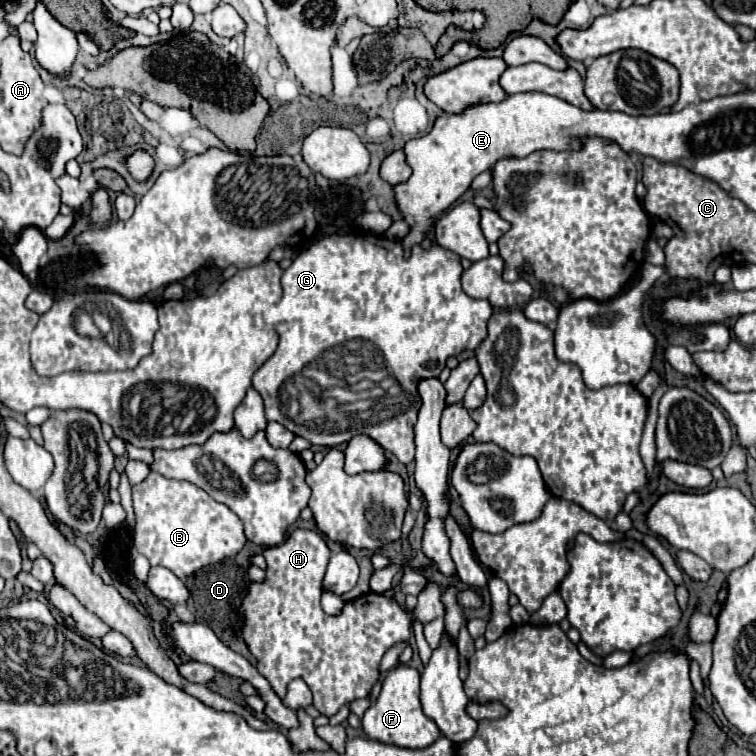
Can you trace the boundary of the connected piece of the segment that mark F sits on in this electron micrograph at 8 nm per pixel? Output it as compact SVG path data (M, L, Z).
M398 665L386 673L378 701L362 717L362 729L374 741L382 741L398 747L410 747L410 749L428 747L440 737L438 725L422 713L418 669L408 665Z

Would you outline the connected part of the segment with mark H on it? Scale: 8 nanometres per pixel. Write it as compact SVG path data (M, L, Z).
M296 529L282 545L268 547L264 551L264 557L268 561L266 581L252 583L242 603L242 613L244 613L242 637L246 639L252 655L258 661L260 675L264 675L270 681L272 691L278 697L286 695L286 687L292 679L302 677L314 693L314 707L326 717L332 717L342 705L348 705L354 699L368 697L370 689L380 681L382 655L392 645L400 641L408 641L412 619L414 619L412 613L422 613L422 623L442 617L442 601L438 601L438 597L442 595L442 587L432 583L420 593L420 601L414 609L402 607L396 599L390 599L386 595L366 593L346 603L340 615L334 615L334 617L326 615L320 607L320 595L322 595L322 577L330 559L330 549L326 541L314 531Z

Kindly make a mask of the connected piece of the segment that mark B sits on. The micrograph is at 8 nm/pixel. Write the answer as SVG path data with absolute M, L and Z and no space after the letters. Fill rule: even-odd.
M150 471L142 483L132 487L132 499L136 513L134 547L150 559L152 567L160 565L178 577L190 577L202 567L234 557L246 545L238 515L190 481L168 479Z

